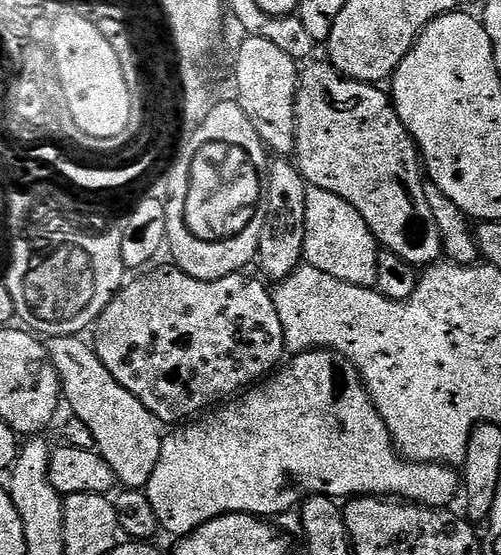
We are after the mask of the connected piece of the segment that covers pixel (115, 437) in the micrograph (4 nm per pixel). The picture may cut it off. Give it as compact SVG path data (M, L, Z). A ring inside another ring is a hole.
M54 335L48 340L49 359L61 380L64 402L69 402L72 414L85 422L87 429L95 433L95 450L111 465L118 484L123 488L144 487L155 473L159 461L159 449L163 427L159 420L143 406L123 385L111 377L109 370L99 361L96 350L84 338L76 335Z

